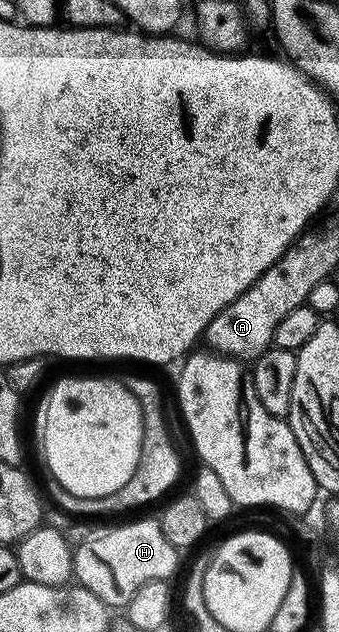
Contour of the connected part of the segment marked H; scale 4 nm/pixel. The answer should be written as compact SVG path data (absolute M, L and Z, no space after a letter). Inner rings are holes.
M158 520L131 521L128 525L119 525L108 533L99 533L88 541L76 544L73 549L73 577L78 584L86 586L107 606L125 607L137 595L145 583L167 581L175 573L179 565L180 550L165 539L165 531L161 531ZM97 561L105 565L113 583L98 583L96 579Z

